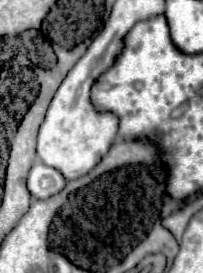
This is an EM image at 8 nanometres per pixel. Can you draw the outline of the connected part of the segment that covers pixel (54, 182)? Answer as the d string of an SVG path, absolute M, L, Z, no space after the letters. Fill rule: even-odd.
M37 162L27 178L27 188L31 192L31 196L35 198L47 198L53 196L55 192L61 192L65 188L67 180L63 180L61 172L55 172L55 168L47 168L45 164Z

